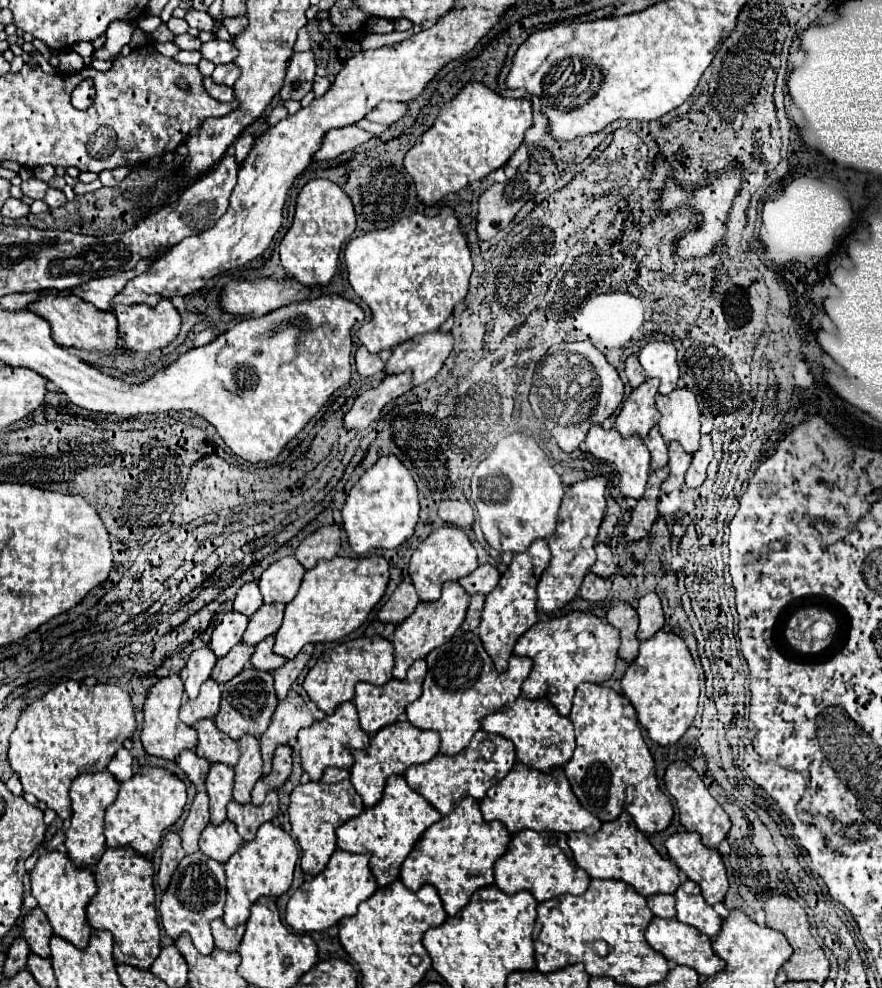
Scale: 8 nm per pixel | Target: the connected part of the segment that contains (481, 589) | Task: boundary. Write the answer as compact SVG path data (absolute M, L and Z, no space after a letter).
M485 563L485 565L479 565L473 573L465 575L465 579L459 579L459 583L469 595L473 595L473 593L485 593L487 595L497 587L499 579L501 579L501 573L493 565Z

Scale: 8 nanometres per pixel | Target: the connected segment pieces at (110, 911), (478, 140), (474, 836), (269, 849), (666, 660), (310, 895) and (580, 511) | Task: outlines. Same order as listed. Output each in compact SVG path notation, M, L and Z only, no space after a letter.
M109 847L95 867L95 879L99 889L87 905L87 921L93 929L107 929L113 933L115 963L149 969L161 951L153 873L155 871L151 861L137 851L131 851L131 847Z
M467 83L451 101L443 105L431 129L427 129L419 141L407 151L403 165L413 177L417 195L425 205L435 205L441 197L463 189L467 183L483 179L495 169L503 167L523 141L523 133L531 127L533 107L529 99L503 99L481 83Z
M463 797L457 809L441 817L439 823L431 825L421 839L411 849L411 855L401 865L399 879L411 891L429 883L439 891L447 915L461 911L471 895L493 883L493 863L507 851L511 841L509 831L499 821L485 821L479 811L479 801L473 797Z
M265 823L259 827L253 841L243 843L239 851L225 863L227 873L227 903L225 903L225 915L223 921L227 927L235 927L239 923L245 923L249 919L249 907L261 897L279 897L291 887L295 863L299 859L299 851L295 847L295 841L287 831L283 831L281 825Z
M657 631L649 641L641 641L639 655L629 663L621 679L623 695L633 703L639 723L659 745L673 745L693 723L699 699L699 673L685 641L673 631Z
M335 849L327 867L319 875L315 875L311 881L305 881L291 895L291 899L287 903L285 921L297 933L323 931L323 929L335 925L339 919L353 915L357 911L359 903L369 899L375 891L377 891L377 881L373 879L373 873L369 867L369 855L347 853L341 849Z
M597 475L585 481L573 483L565 491L561 513L557 519L557 529L553 537L547 539L553 557L537 585L537 609L539 611L553 613L555 609L561 609L567 601L571 601L575 593L579 591L579 585L585 573L595 563L595 537L597 537L599 523L605 515L605 487L607 487L607 477Z

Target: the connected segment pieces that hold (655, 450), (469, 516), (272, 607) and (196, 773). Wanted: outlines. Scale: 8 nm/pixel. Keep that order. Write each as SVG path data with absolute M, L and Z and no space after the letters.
M657 425L649 431L649 435L643 439L643 443L651 451L651 469L665 467L667 459L669 459L669 455L667 455L667 443L661 439L661 433L657 431Z
M447 499L439 505L439 517L453 527L459 529L469 529L475 521L475 511L467 501L457 501L457 499Z
M263 603L251 617L243 641L247 645L257 645L267 635L275 635L283 621L283 607L281 603Z
M181 751L179 755L179 765L185 771L185 775L191 779L191 783L195 783L197 787L203 785L207 773L209 773L209 761L201 759L199 755L195 755L195 751Z

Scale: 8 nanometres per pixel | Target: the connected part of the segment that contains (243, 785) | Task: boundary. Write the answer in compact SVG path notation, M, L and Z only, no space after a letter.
M243 735L237 743L239 743L241 759L239 759L237 767L233 767L233 771L235 771L233 799L239 803L249 803L251 789L263 771L263 759L259 753L259 739L257 737Z

